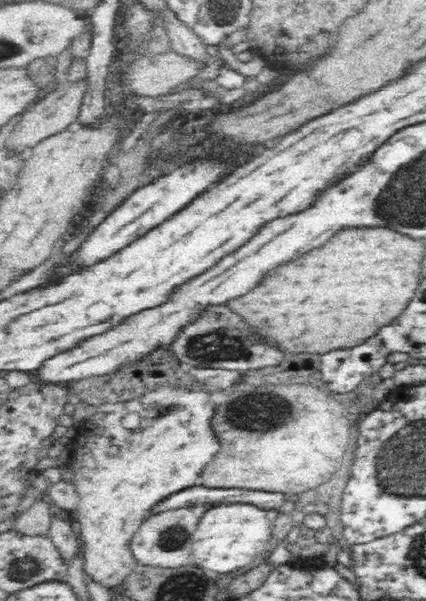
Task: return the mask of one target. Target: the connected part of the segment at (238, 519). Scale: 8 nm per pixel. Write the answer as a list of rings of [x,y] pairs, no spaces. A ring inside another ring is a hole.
[[[232,502],[232,504],[218,504],[204,512],[204,516],[198,522],[198,528],[194,530],[192,546],[193,558],[198,562],[198,568],[216,572],[217,574],[229,574],[234,570],[246,568],[252,562],[260,560],[262,554],[270,552],[275,545],[272,532],[274,532],[273,519],[263,508]],[[272,544],[272,546],[270,546]]]

